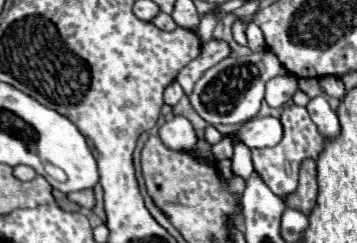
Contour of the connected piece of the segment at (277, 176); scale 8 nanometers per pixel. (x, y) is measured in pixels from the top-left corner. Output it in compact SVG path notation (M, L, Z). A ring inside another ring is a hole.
M289 104L283 108L279 116L283 124L283 138L277 146L273 148L263 148L263 150L251 150L253 156L253 166L255 172L261 176L261 180L277 194L277 196L287 196L297 188L297 176L299 176L299 166L305 158L317 158L319 152L323 150L323 136L319 134L317 126L311 122L309 112L303 106Z

